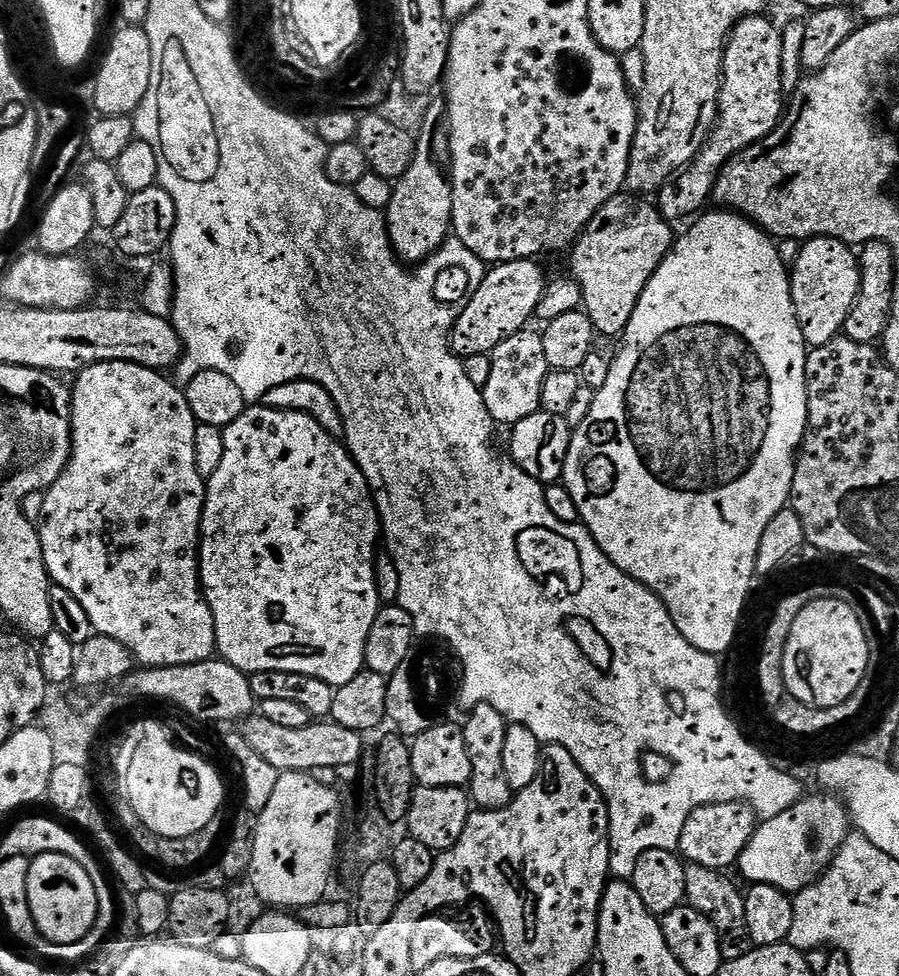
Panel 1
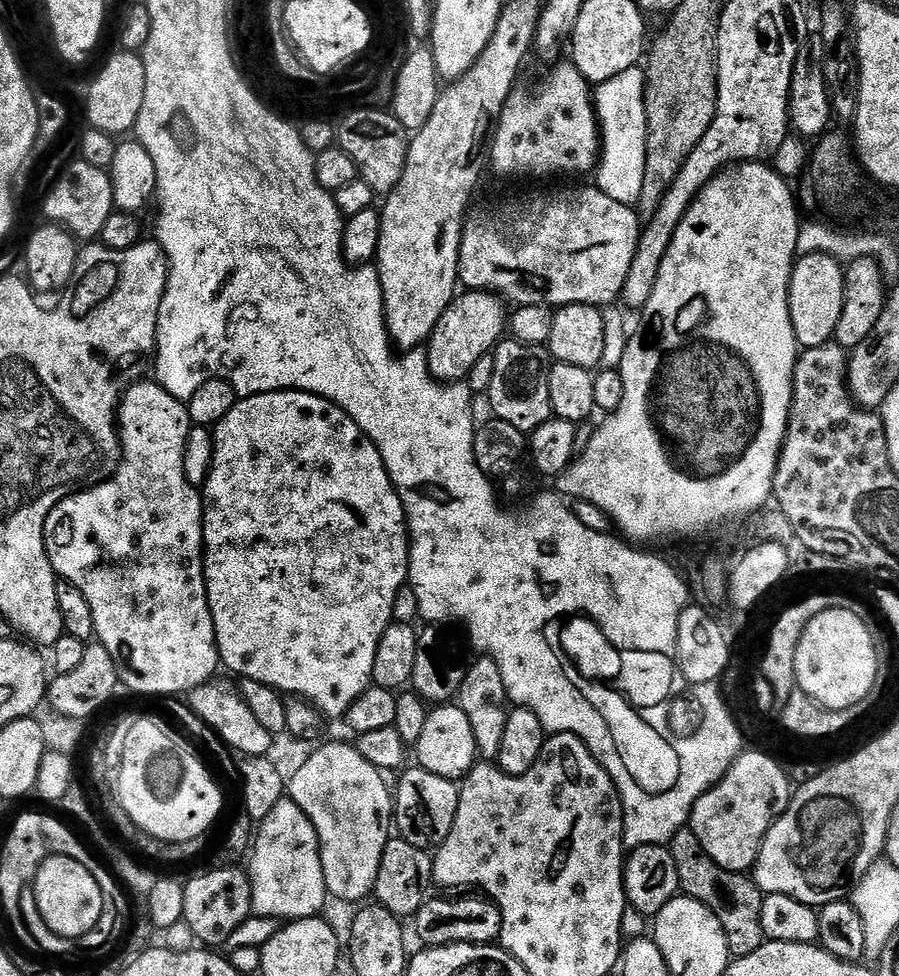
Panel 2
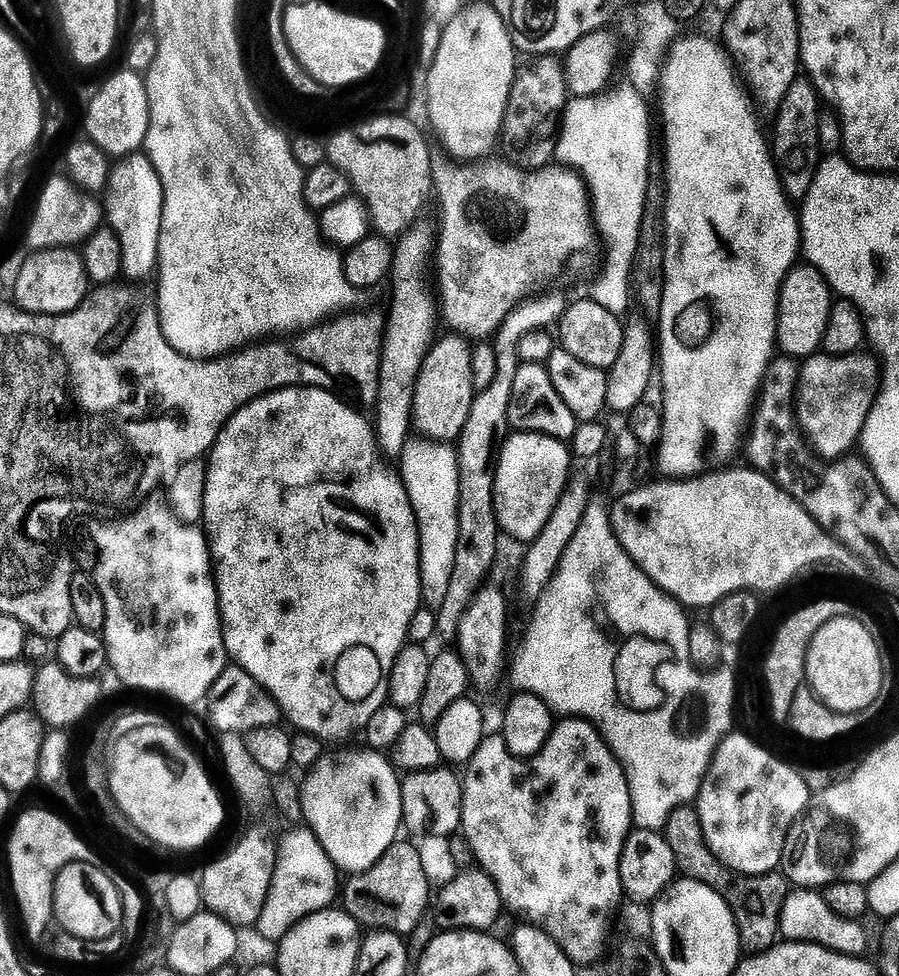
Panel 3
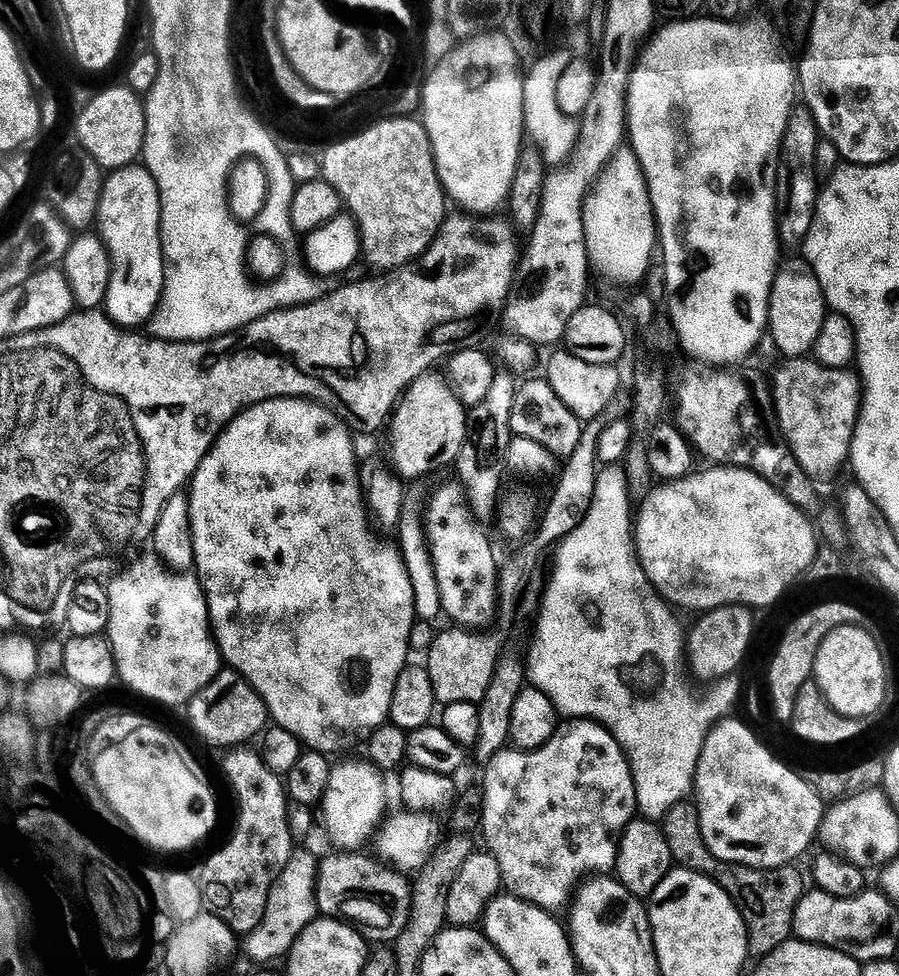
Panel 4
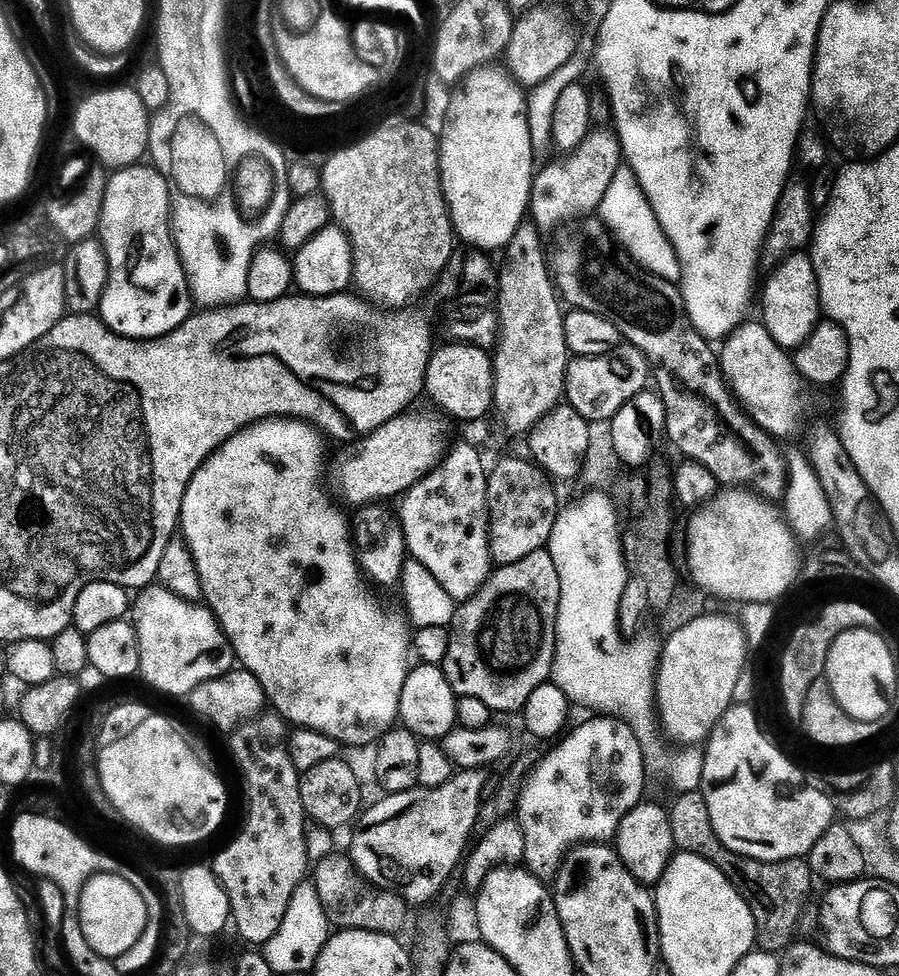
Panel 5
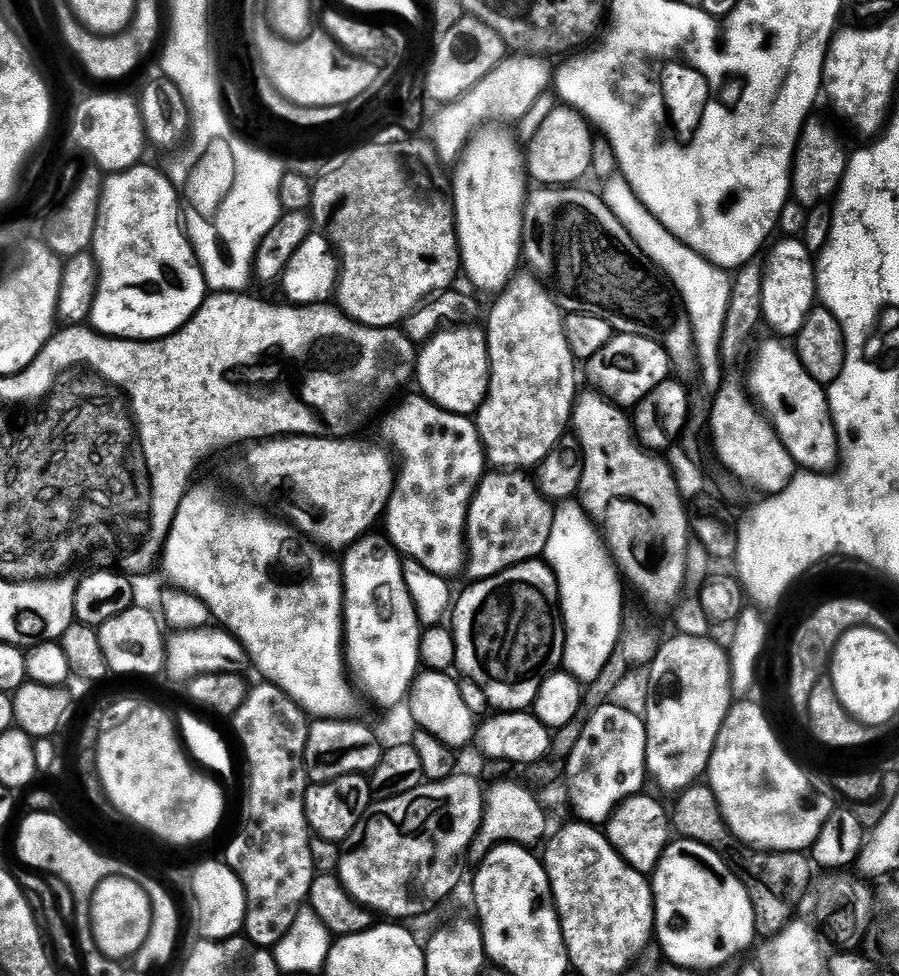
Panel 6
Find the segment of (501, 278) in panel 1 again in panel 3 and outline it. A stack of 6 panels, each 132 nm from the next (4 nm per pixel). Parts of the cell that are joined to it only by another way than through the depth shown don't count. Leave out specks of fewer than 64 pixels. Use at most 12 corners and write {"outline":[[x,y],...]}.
{"outline":[[441,335],[416,383],[412,415],[456,442],[474,399],[473,345]]}

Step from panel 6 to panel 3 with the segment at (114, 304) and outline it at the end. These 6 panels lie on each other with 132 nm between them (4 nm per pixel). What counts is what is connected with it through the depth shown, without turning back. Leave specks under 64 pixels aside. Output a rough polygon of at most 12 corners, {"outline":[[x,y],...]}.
{"outline":[[147,154],[113,163],[102,193],[123,275],[157,271],[164,191]]}

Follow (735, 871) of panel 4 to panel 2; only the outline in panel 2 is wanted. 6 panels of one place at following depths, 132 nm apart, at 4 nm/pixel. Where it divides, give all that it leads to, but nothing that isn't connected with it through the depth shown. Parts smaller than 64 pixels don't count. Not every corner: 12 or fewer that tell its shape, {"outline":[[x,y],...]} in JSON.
{"outline":[[691,827],[670,847],[680,892],[714,910],[733,957],[766,943],[755,879],[718,866]]}

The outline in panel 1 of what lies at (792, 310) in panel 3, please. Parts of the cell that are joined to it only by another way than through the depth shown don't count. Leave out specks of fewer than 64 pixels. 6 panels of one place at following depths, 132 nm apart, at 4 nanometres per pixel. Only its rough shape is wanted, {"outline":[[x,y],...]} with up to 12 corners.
{"outline":[[829,236],[799,245],[792,301],[809,349],[844,330],[860,262]]}

